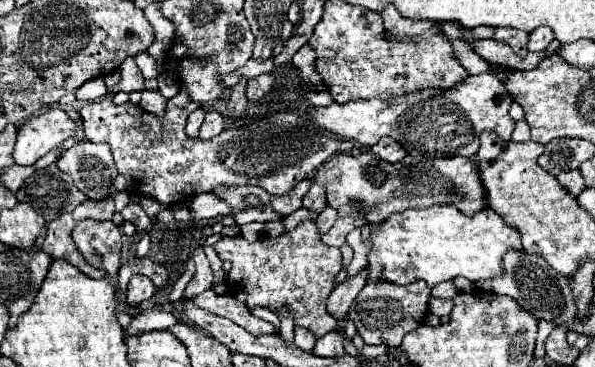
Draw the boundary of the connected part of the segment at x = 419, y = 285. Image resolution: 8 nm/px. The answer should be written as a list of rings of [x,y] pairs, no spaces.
[[[423,280],[407,286],[397,286],[391,282],[371,282],[359,292],[355,304],[351,304],[349,318],[355,322],[357,332],[363,336],[365,344],[399,346],[407,332],[419,328],[419,324],[425,322],[429,298],[431,288]]]

